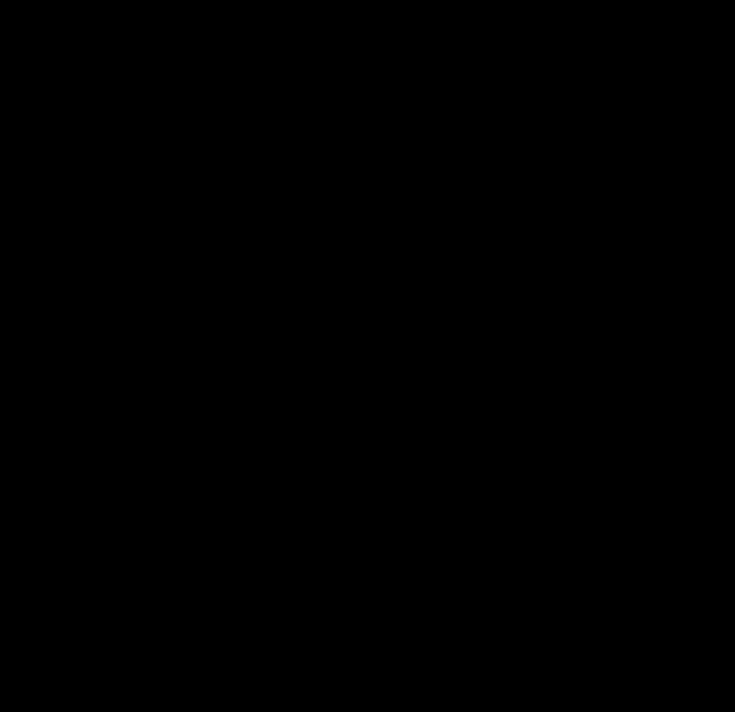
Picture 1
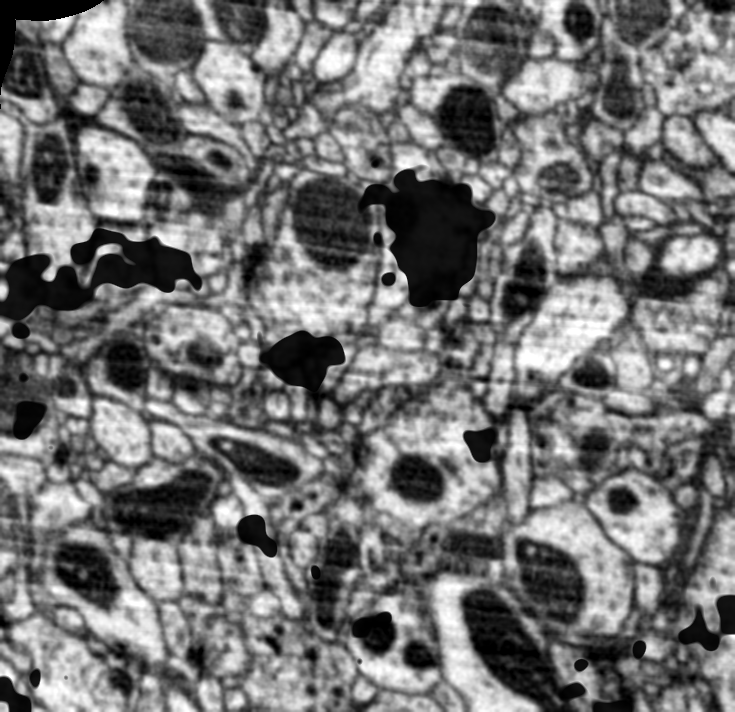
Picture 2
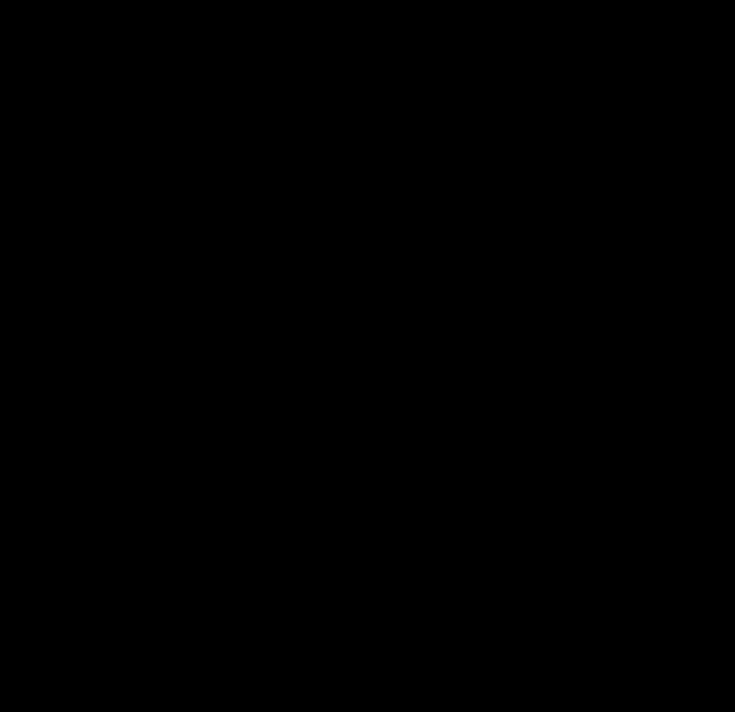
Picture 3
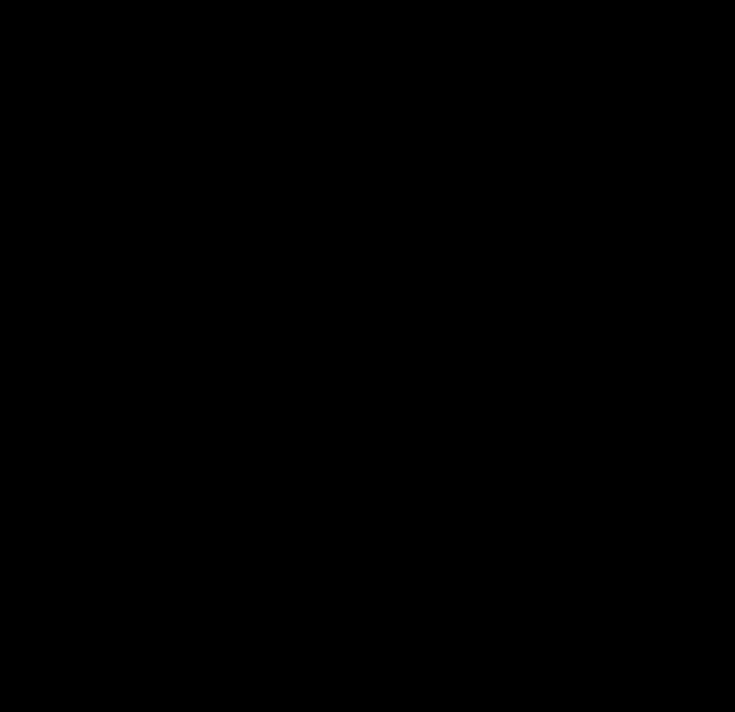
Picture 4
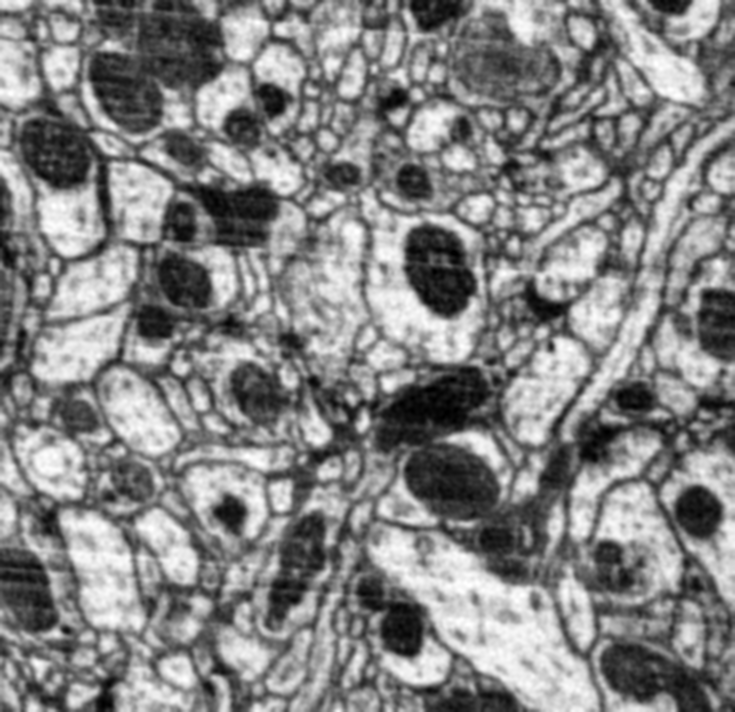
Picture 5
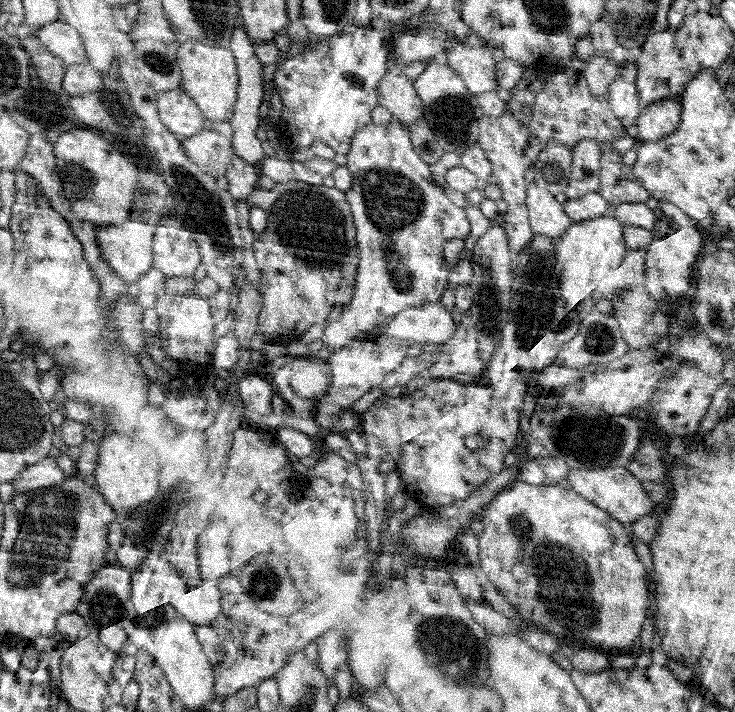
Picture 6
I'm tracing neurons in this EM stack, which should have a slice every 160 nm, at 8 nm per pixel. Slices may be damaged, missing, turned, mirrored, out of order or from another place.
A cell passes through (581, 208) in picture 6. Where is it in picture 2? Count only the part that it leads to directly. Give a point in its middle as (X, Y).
(636, 203)

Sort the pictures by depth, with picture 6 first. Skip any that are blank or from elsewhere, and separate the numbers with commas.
6, 2, 5

